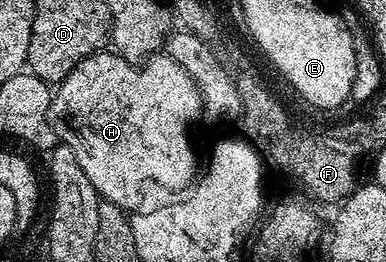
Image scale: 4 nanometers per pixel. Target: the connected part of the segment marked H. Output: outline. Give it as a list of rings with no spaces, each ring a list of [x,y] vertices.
[[[100,51],[81,59],[81,63],[77,63],[77,67],[73,67],[73,71],[69,71],[67,78],[58,82],[54,90],[50,119],[55,137],[76,155],[78,163],[81,163],[82,170],[93,183],[100,198],[117,203],[124,211],[134,210],[138,206],[135,204],[142,199],[143,188],[150,181],[163,189],[186,190],[196,180],[195,153],[191,150],[190,139],[187,138],[193,119],[201,113],[195,103],[191,107],[185,107],[183,103],[181,123],[141,123],[143,115],[155,115],[155,97],[159,97],[161,93],[163,99],[165,87],[169,87],[169,83],[157,85],[153,83],[153,79],[171,79],[177,66],[172,57],[166,55],[152,55],[138,65],[126,61],[114,51]]]

